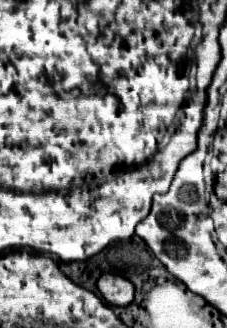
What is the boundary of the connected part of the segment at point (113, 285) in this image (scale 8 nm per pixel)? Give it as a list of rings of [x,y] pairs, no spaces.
[[[102,274],[98,278],[98,290],[108,304],[128,306],[134,298],[134,284],[120,274]]]

